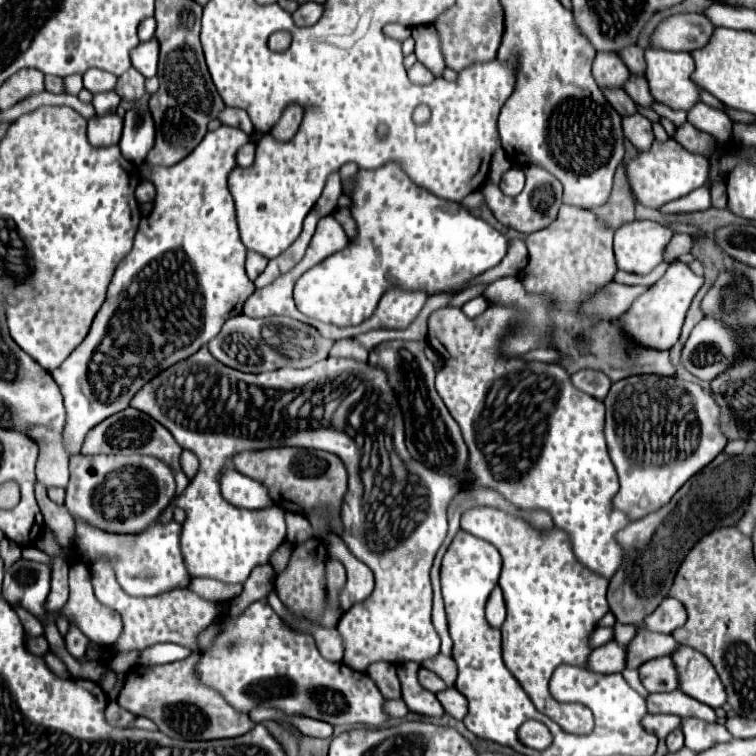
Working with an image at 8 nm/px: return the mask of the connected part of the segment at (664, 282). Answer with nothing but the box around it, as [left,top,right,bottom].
[619,260,703,350]

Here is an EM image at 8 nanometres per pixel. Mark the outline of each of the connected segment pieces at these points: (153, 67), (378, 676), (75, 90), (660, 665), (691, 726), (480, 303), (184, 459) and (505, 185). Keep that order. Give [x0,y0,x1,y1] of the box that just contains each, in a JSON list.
[[131,38,159,78],[367,662,401,698],[63,76,83,94],[639,656,679,692],[683,718,733,752],[463,296,489,318],[181,450,199,480],[499,168,525,196]]

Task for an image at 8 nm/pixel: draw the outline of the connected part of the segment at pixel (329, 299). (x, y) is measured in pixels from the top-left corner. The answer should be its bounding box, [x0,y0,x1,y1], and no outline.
[295,162,507,326]

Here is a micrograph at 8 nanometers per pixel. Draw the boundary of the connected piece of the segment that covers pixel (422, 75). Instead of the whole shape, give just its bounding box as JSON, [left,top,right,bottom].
[407,70,433,84]

